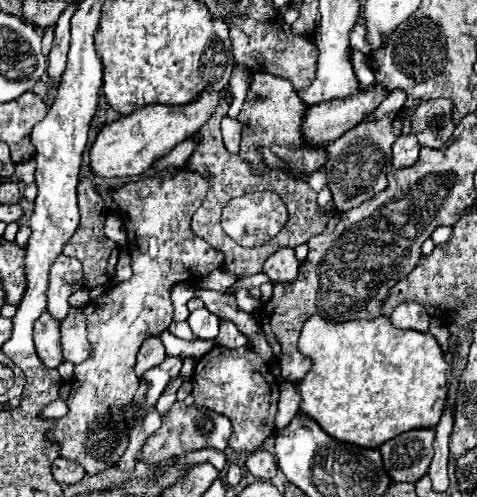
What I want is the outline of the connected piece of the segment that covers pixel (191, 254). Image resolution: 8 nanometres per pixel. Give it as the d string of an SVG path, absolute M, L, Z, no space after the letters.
M180 168L170 176L130 182L112 192L118 214L128 230L134 274L128 282L116 284L82 308L92 354L74 368L72 390L66 400L70 412L56 422L50 434L60 442L60 456L82 464L88 474L112 468L128 446L128 428L124 426L120 408L138 390L134 364L142 340L160 334L172 322L170 288L176 282L196 282L196 278L223 265L223 254L190 232L190 220L204 202L206 192L208 176L188 168Z

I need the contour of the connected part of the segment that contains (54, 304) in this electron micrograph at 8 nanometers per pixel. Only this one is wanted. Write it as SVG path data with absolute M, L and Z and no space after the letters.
M60 254L50 268L50 282L46 290L48 298L48 312L56 320L64 320L68 314L68 298L78 288L82 288L82 264L76 258Z

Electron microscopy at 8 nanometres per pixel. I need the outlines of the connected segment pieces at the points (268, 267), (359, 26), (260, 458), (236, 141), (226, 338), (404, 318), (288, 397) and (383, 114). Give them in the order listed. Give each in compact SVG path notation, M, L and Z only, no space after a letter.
M284 248L264 262L264 274L268 274L274 282L292 282L298 274L298 266L300 262L294 254L294 248Z
M360 20L360 22L356 22L356 26L352 28L352 34L350 34L350 44L352 44L352 48L360 50L362 54L368 52L368 48L366 48L366 34L364 34L364 32L366 32L366 30L364 30L364 22Z
M256 450L254 454L250 454L246 460L246 468L258 480L270 480L276 474L274 458L266 450Z
M228 116L222 118L222 138L224 138L224 146L232 154L238 154L238 150L240 150L240 128L242 128L242 124L238 120L228 118Z
M228 320L220 322L220 334L216 336L216 344L224 344L228 348L240 348L240 346L250 346L248 336L240 334L240 330L236 330L236 326Z
M404 302L400 304L392 316L390 316L392 324L396 328L414 328L418 332L428 332L428 324L430 324L430 316L424 310L424 306L416 304L416 302Z
M282 382L280 388L280 400L278 400L278 414L274 418L276 424L276 434L280 430L284 430L284 426L288 426L288 422L292 422L292 418L298 412L298 404L300 404L300 394L294 390L292 382Z
M392 90L386 100L376 108L374 118L396 118L404 106L404 90Z

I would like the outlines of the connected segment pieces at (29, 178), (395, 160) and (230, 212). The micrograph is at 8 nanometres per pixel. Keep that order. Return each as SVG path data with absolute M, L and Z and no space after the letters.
M28 160L28 162L18 164L14 174L16 174L16 178L18 178L24 186L28 186L28 184L32 184L32 182L34 182L34 170L36 170L36 164L34 164L32 160Z
M414 134L400 136L392 146L392 166L394 168L408 168L418 160L420 144Z
M252 192L252 194L244 194L240 198L230 200L230 204L222 212L222 230L230 238L234 238L240 246L252 248L252 246L262 246L264 242L274 238L282 230L286 220L288 220L288 210L278 194Z

